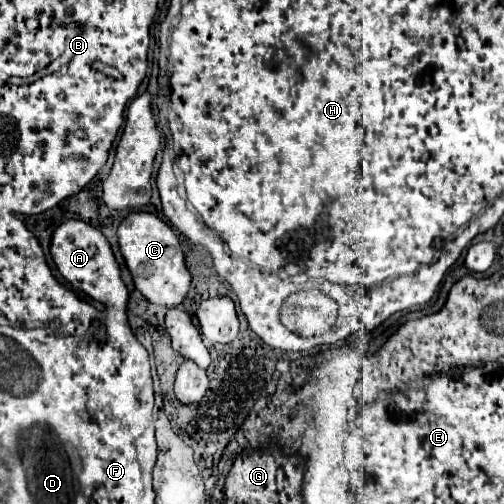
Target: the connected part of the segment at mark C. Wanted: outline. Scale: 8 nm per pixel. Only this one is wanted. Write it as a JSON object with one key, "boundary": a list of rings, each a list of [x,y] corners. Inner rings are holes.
{"boundary":[[[129,212],[121,220],[117,236],[119,236],[121,254],[133,276],[135,288],[153,304],[167,306],[167,308],[181,304],[181,300],[189,292],[191,274],[185,266],[181,244],[175,232],[151,212]]]}

